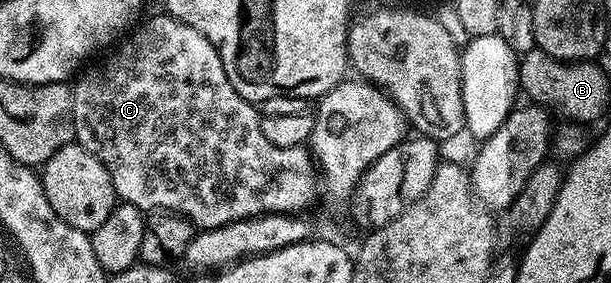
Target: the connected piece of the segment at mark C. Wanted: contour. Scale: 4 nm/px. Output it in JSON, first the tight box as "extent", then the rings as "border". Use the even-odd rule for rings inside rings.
{"extent":[72,18,304,228],"border":[[[175,18],[175,24],[179,24],[175,26],[175,32],[179,30],[179,32],[183,32],[183,40],[185,40],[185,44],[187,44],[187,50],[191,48],[191,54],[187,52],[187,54],[116,54],[113,49],[110,49],[108,53],[106,53],[106,58],[102,60],[102,62],[94,61],[89,71],[86,72],[85,75],[82,76],[81,79],[78,80],[77,83],[72,83],[72,95],[73,95],[73,132],[76,138],[76,141],[80,143],[80,145],[84,146],[85,149],[91,151],[94,156],[99,159],[100,162],[107,168],[107,172],[111,176],[111,180],[113,181],[113,188],[118,199],[122,201],[130,202],[133,205],[140,207],[142,211],[151,212],[156,208],[166,208],[172,210],[174,212],[184,212],[185,216],[189,219],[190,222],[193,223],[194,227],[197,228],[208,228],[211,226],[222,226],[227,222],[238,222],[240,219],[248,219],[253,217],[254,210],[257,210],[259,206],[257,206],[257,198],[259,198],[259,194],[263,196],[267,190],[271,190],[271,188],[279,188],[281,184],[283,184],[283,180],[281,180],[281,176],[285,174],[285,162],[303,162],[304,157],[302,154],[285,154],[285,148],[279,148],[275,144],[271,144],[271,140],[267,140],[267,136],[263,136],[263,128],[261,127],[262,115],[259,113],[258,107],[245,99],[242,94],[239,92],[235,92],[235,88],[231,84],[231,80],[227,80],[227,72],[223,72],[223,64],[219,60],[219,56],[217,55],[217,49],[210,44],[206,38],[203,37],[195,29],[193,26],[188,26],[187,24],[183,24],[178,18]]]}

